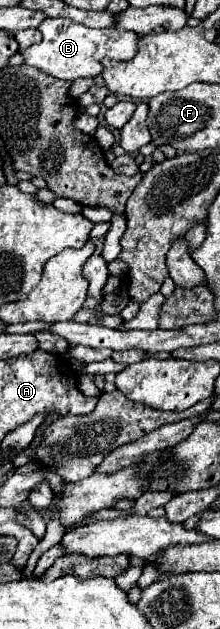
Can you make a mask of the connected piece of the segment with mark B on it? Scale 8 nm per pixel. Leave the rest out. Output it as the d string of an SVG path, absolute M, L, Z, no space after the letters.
M45 19L41 23L43 41L31 45L23 51L23 63L35 69L41 69L57 79L73 81L79 77L99 77L103 71L101 59L115 59L115 61L129 61L137 55L137 45L141 35L133 31L119 31L119 29L89 29L81 23L73 23L69 19Z

